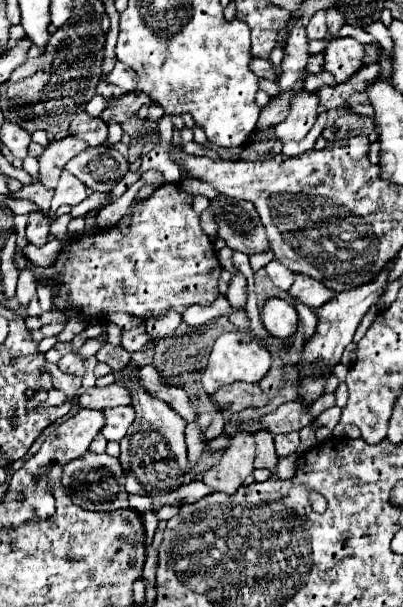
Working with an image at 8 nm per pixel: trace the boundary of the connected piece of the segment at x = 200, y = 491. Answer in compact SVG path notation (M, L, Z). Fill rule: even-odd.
M193 480L189 484L183 484L171 492L163 492L163 494L155 494L151 496L153 500L153 510L159 510L165 504L171 506L181 506L181 504L189 504L189 502L197 502L199 498L207 496L211 490L205 488L205 484L201 480Z

